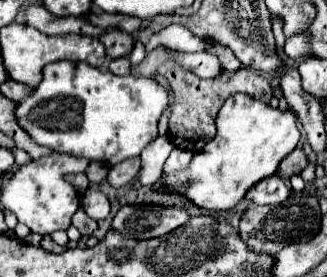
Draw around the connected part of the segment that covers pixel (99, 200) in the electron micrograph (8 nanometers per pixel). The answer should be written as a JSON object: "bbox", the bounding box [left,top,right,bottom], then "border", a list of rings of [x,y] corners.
{"bbox":[81,189,111,221],"border":[[[87,189],[85,195],[83,195],[83,199],[81,199],[81,203],[83,203],[85,213],[87,213],[89,217],[97,219],[97,221],[105,219],[105,217],[109,215],[109,209],[111,209],[109,199],[107,199],[103,193],[95,191],[95,189]]]}

